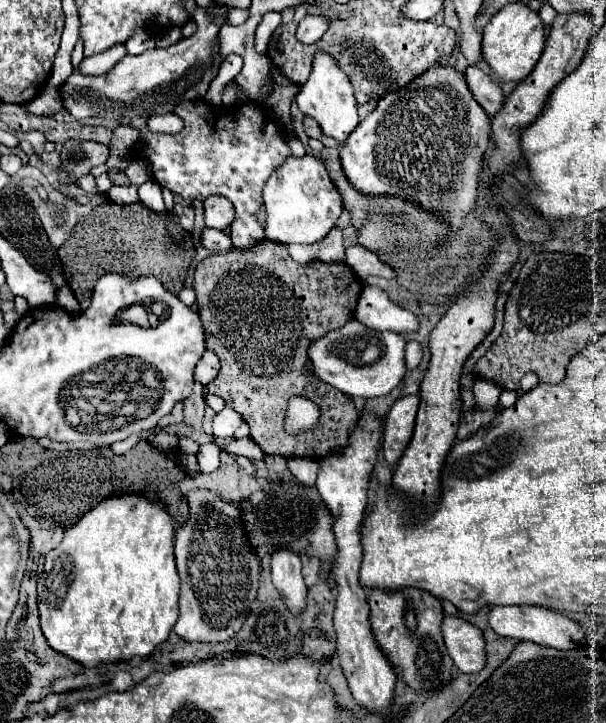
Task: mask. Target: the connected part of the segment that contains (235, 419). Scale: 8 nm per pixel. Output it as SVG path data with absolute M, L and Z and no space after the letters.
M223 408L213 418L213 434L217 438L231 438L233 432L243 424L243 418L233 408Z

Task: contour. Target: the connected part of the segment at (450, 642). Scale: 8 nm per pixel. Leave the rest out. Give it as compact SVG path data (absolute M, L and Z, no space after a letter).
M445 616L441 628L449 656L453 658L455 666L461 672L473 674L485 668L487 654L485 654L483 634L479 628L461 618L451 618L451 616Z

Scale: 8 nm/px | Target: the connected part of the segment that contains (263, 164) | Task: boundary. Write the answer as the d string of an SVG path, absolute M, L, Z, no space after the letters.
M189 100L189 102L177 104L173 114L177 114L185 122L183 130L177 134L151 132L147 128L149 116L135 116L135 118L125 116L121 120L123 126L135 128L139 132L139 142L135 144L135 152L137 152L137 156L143 156L149 162L151 176L163 188L171 190L173 194L177 194L189 202L205 200L207 196L213 196L213 194L229 198L233 202L235 214L237 214L237 218L233 222L233 248L243 250L243 248L255 246L257 242L265 240L265 228L257 220L257 210L263 206L263 188L265 188L269 176L291 156L291 148L289 148L285 136L281 134L281 126L277 122L273 122L271 110L253 100L235 104L231 110L211 106L205 100Z

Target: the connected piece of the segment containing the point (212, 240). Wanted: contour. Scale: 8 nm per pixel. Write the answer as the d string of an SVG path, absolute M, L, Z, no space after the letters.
M203 228L201 246L209 248L209 250L215 250L215 252L227 252L231 248L231 238L225 232L221 232L221 230Z

